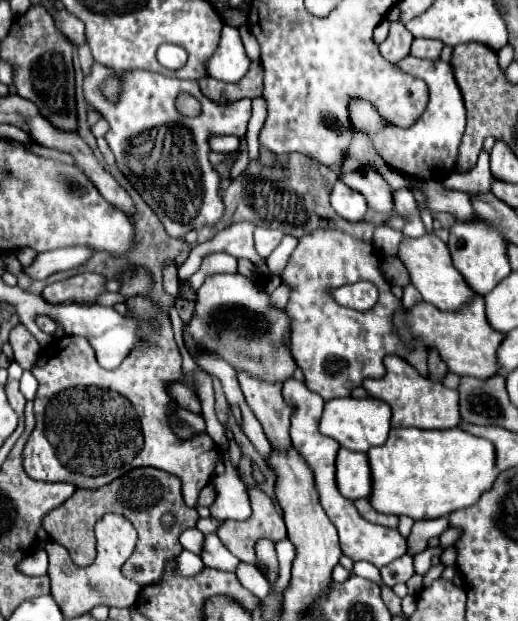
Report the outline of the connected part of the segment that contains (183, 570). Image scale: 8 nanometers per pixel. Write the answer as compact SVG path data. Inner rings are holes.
M185 549L174 562L176 562L174 574L178 574L178 576L196 576L198 572L204 570L204 562L202 562L202 558Z

